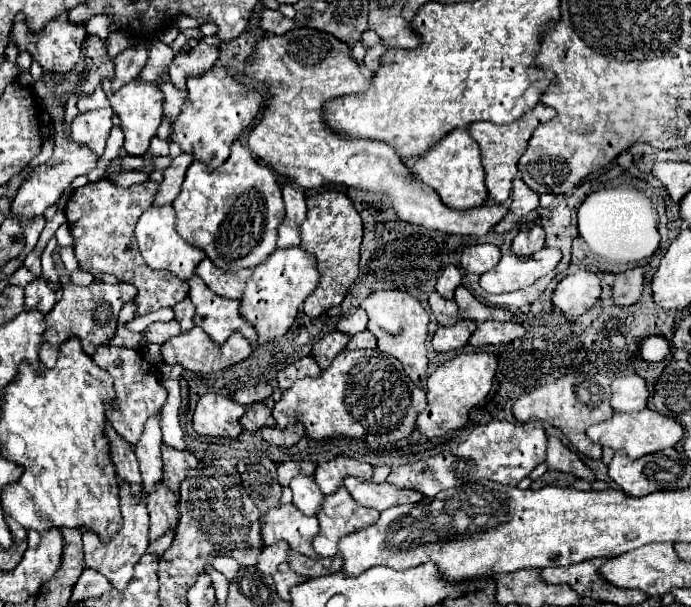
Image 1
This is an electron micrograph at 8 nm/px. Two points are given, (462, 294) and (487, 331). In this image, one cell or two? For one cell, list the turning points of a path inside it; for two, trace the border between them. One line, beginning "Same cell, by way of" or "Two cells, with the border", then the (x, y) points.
Two cells, with the border (477, 323), (487, 321), (509, 322), (511, 319), (514, 318)

